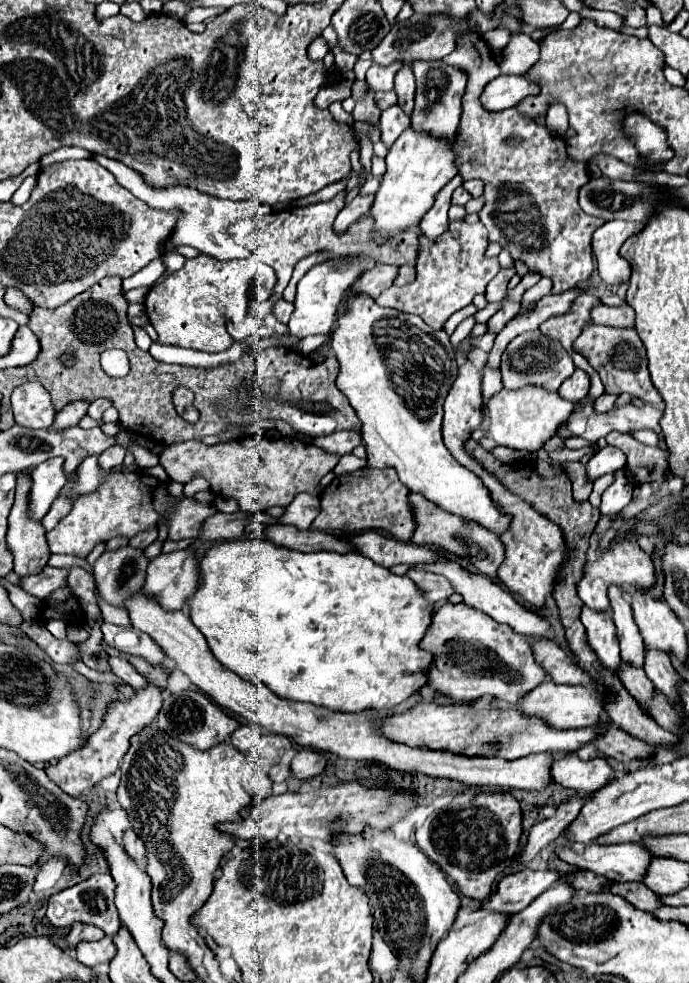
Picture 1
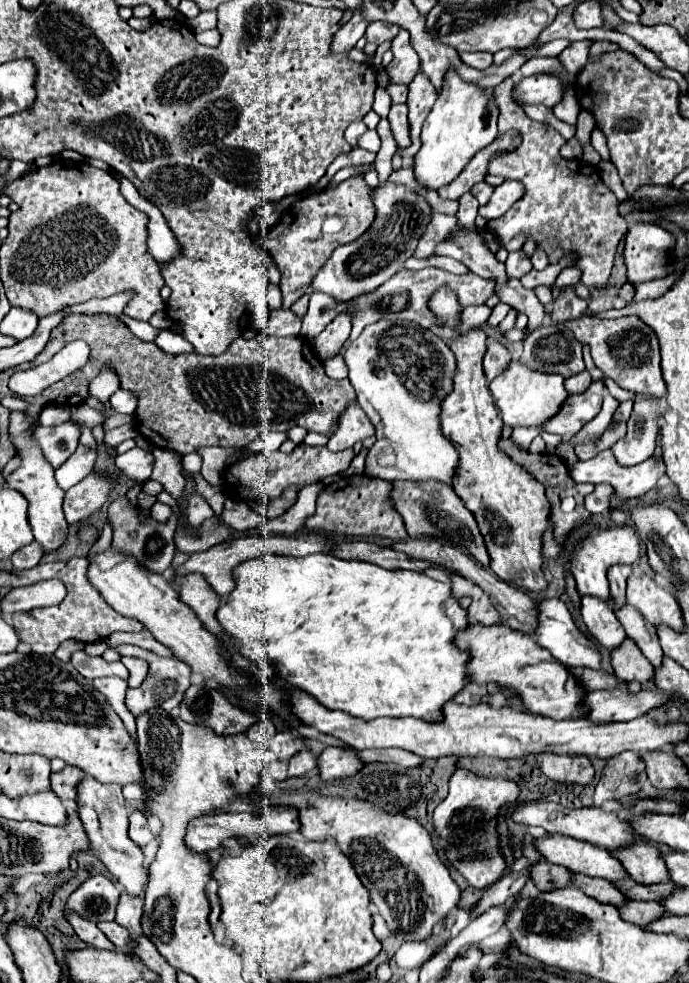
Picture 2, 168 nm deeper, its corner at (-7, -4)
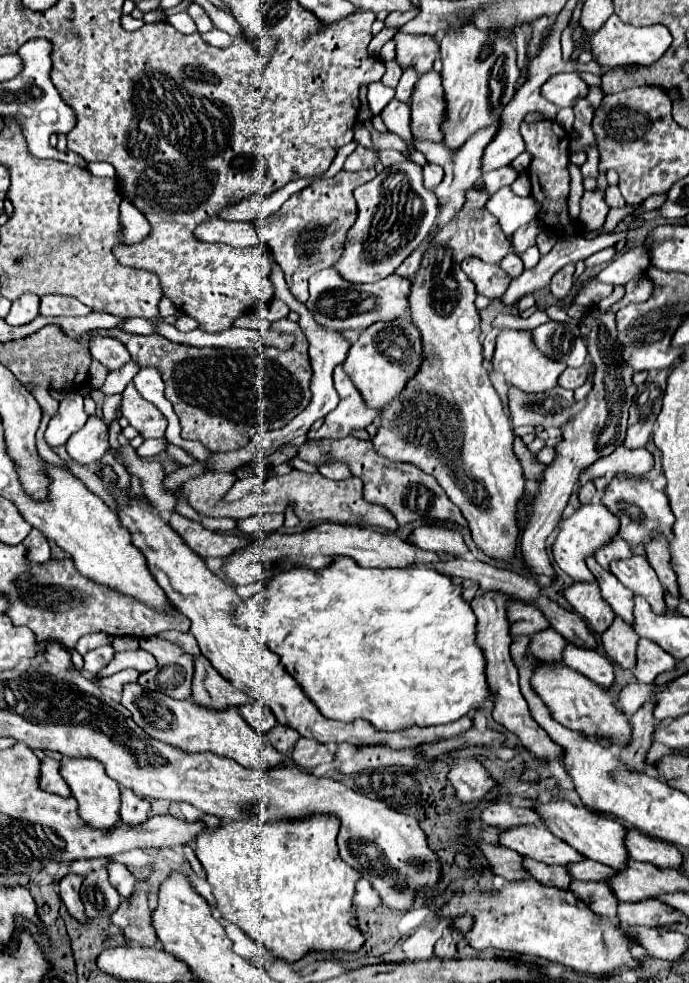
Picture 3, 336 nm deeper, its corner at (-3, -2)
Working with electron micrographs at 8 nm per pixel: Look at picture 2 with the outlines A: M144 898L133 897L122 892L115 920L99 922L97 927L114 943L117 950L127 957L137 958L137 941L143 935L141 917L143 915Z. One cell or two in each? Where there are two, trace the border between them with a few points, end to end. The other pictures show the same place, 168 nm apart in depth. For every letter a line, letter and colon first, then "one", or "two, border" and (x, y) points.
A: two, border (114, 920), (128, 934), (124, 945), (119, 950)

